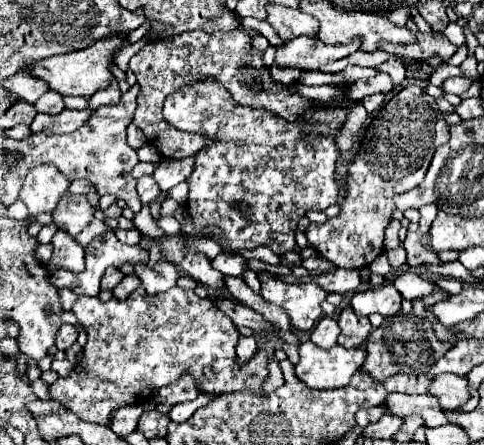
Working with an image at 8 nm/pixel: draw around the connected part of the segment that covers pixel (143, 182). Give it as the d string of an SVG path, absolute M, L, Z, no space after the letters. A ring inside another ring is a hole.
M145 175L137 181L137 193L139 193L141 203L151 203L161 193L161 189L159 189L159 185L155 183L155 179L151 175Z

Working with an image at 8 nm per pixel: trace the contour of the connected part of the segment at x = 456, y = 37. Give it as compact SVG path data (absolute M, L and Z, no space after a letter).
M449 23L449 25L445 27L445 31L443 31L443 33L447 35L447 39L449 39L453 45L457 45L457 47L465 45L465 35L463 35L463 29L461 29L457 23Z

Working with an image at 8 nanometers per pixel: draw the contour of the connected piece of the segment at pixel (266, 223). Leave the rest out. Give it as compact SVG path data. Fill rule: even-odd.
M213 79L201 81L197 85L187 85L185 89L179 89L177 93L165 99L163 119L169 125L177 127L179 131L199 133L209 139L215 139L211 145L195 153L193 171L185 179L189 185L189 197L185 207L195 229L221 229L221 235L213 235L211 239L221 245L223 253L239 255L239 251L249 251L259 245L265 245L281 257L287 251L295 251L297 223L301 217L305 217L307 211L325 211L329 205L341 203L343 197L337 183L337 165L341 151L335 139L343 129L347 115L355 105L359 105L359 101L353 101L349 97L351 83L335 85L335 89L341 91L337 105L315 103L313 109L305 111L291 123L270 111L239 105L227 89L223 85L217 85Z

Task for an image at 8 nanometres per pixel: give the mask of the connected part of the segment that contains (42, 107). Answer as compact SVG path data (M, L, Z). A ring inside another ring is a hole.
M47 91L37 103L35 103L37 113L49 113L49 115L57 115L65 109L63 103L63 95L57 95L53 91Z

